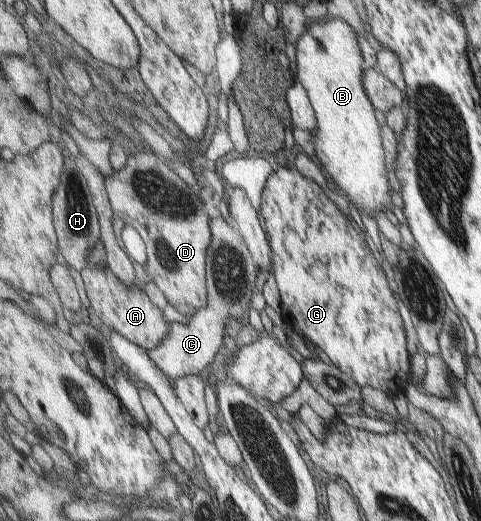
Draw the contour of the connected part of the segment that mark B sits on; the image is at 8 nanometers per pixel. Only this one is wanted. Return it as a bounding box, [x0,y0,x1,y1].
[299,16,392,216]

